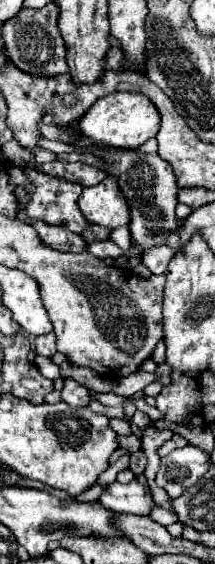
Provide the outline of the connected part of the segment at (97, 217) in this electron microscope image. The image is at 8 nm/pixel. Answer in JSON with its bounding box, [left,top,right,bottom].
[79,175,131,229]

